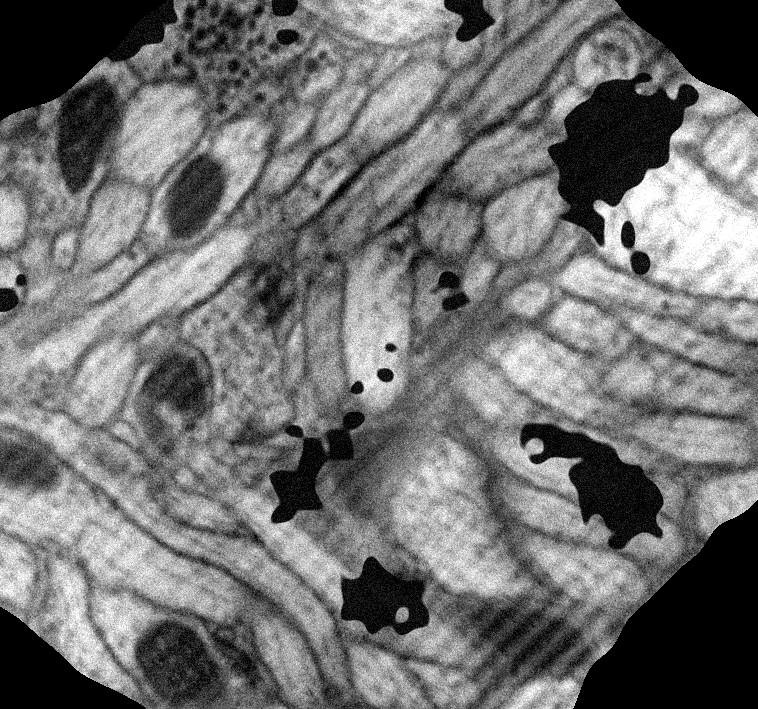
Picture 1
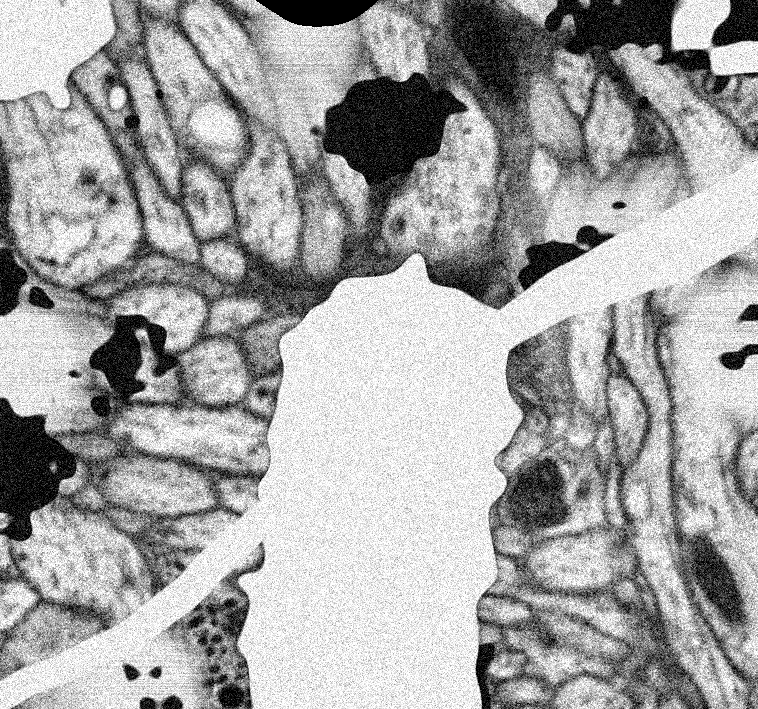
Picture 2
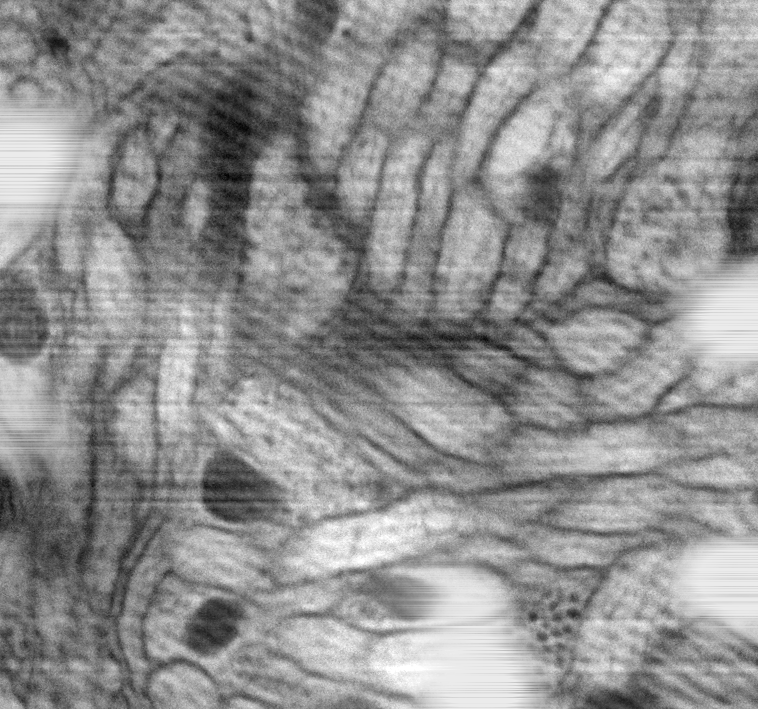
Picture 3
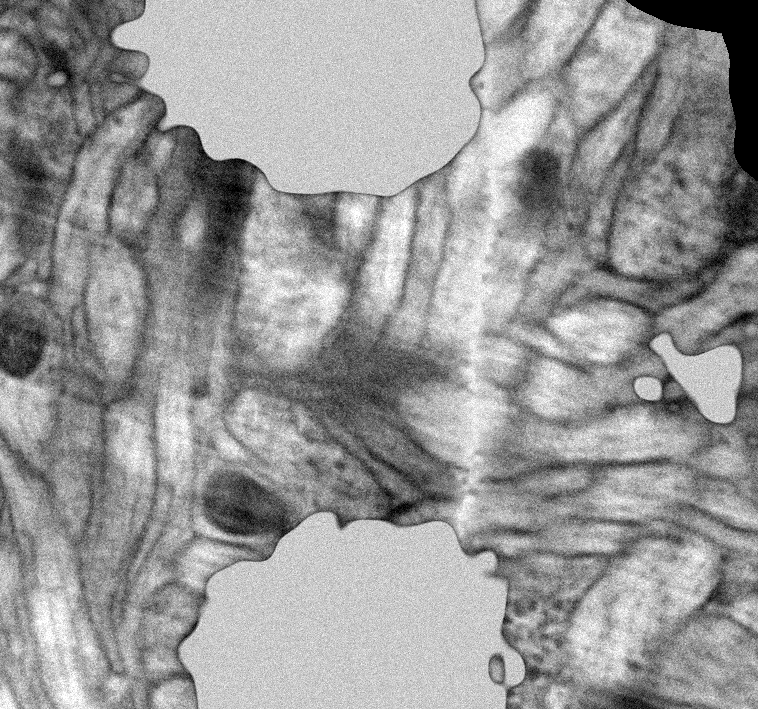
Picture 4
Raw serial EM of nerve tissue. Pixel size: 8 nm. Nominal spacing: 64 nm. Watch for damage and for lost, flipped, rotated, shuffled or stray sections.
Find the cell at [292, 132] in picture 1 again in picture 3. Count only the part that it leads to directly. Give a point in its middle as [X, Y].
[531, 573]

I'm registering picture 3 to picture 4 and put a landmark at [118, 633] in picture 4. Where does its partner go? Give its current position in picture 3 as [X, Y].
[118, 621]

